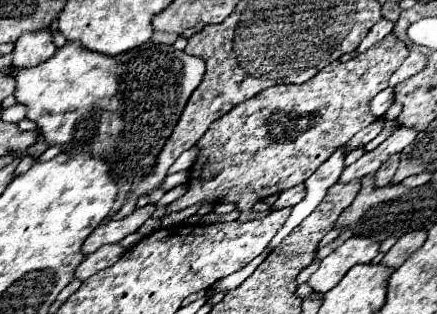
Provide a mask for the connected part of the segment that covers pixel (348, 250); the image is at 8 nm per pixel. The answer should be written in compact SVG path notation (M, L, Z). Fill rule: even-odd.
M350 237L336 251L320 261L318 271L308 279L308 285L324 295L348 273L356 263L370 263L378 253L378 243L364 237Z

